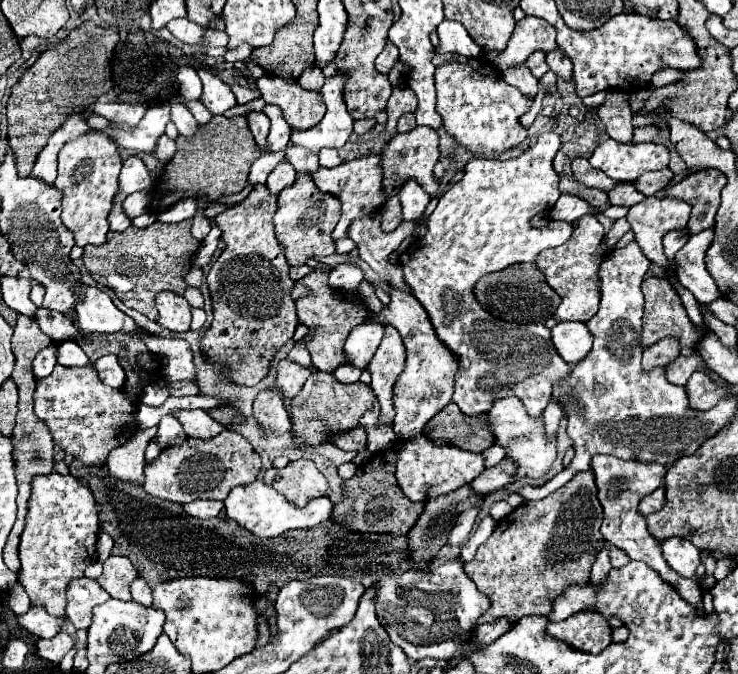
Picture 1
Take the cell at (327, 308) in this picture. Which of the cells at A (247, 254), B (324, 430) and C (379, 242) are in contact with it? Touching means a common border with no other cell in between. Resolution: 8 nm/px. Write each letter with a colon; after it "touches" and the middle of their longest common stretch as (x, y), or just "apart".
A: touches (296, 312)
B: touches (322, 371)
C: apart

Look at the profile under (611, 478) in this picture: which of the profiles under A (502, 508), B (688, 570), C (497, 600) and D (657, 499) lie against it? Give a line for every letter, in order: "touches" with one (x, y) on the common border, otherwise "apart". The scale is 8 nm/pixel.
A: apart
B: touches (670, 566)
C: touches (600, 505)
D: touches (644, 497)

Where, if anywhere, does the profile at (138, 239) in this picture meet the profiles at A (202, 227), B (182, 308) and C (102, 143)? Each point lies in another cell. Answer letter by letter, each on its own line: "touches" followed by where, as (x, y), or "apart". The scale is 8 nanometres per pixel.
A: touches (192, 234)
B: touches (158, 294)
C: touches (98, 244)

